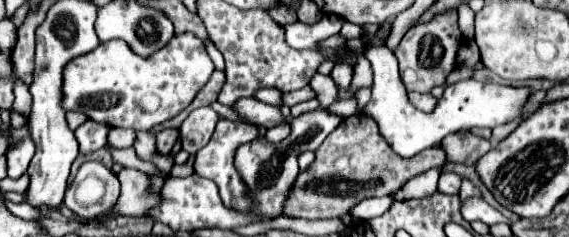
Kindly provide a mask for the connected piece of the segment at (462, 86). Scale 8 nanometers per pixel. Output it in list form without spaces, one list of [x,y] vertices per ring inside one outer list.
[[[367,48],[365,58],[371,62],[373,68],[373,96],[369,104],[363,108],[363,114],[371,116],[387,144],[395,150],[395,154],[403,158],[411,158],[435,144],[439,144],[447,134],[459,132],[459,130],[471,130],[475,126],[481,128],[495,128],[499,124],[515,120],[531,90],[529,88],[511,88],[511,86],[497,86],[497,84],[487,84],[487,82],[477,82],[477,80],[461,80],[457,84],[451,84],[445,88],[443,98],[439,100],[437,108],[429,114],[417,110],[409,98],[407,90],[403,86],[403,80],[399,73],[398,61],[387,48]]]

